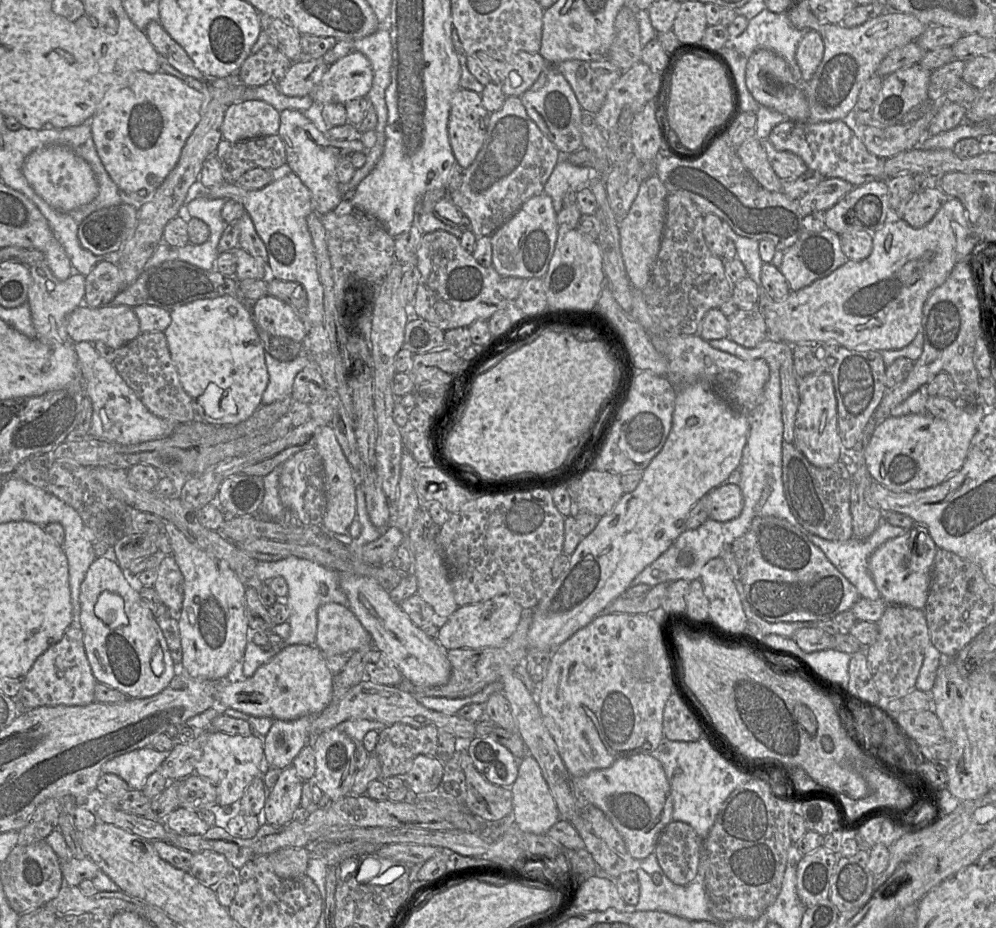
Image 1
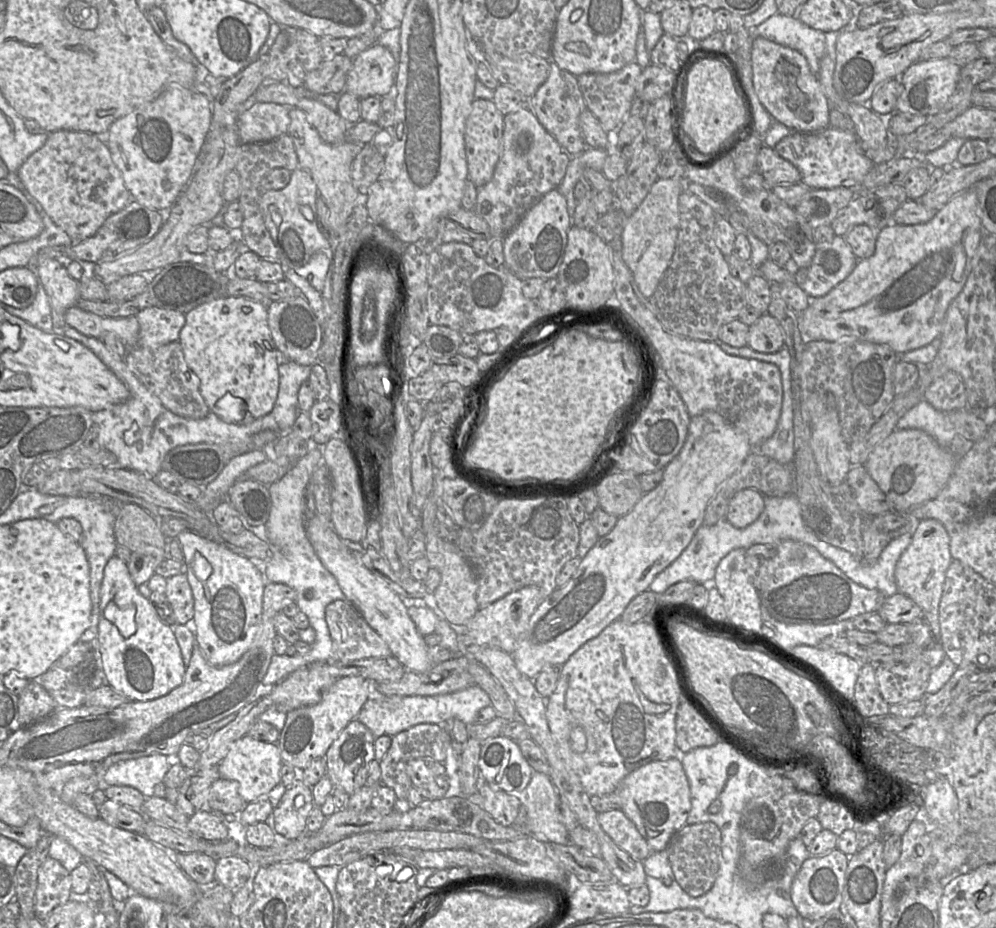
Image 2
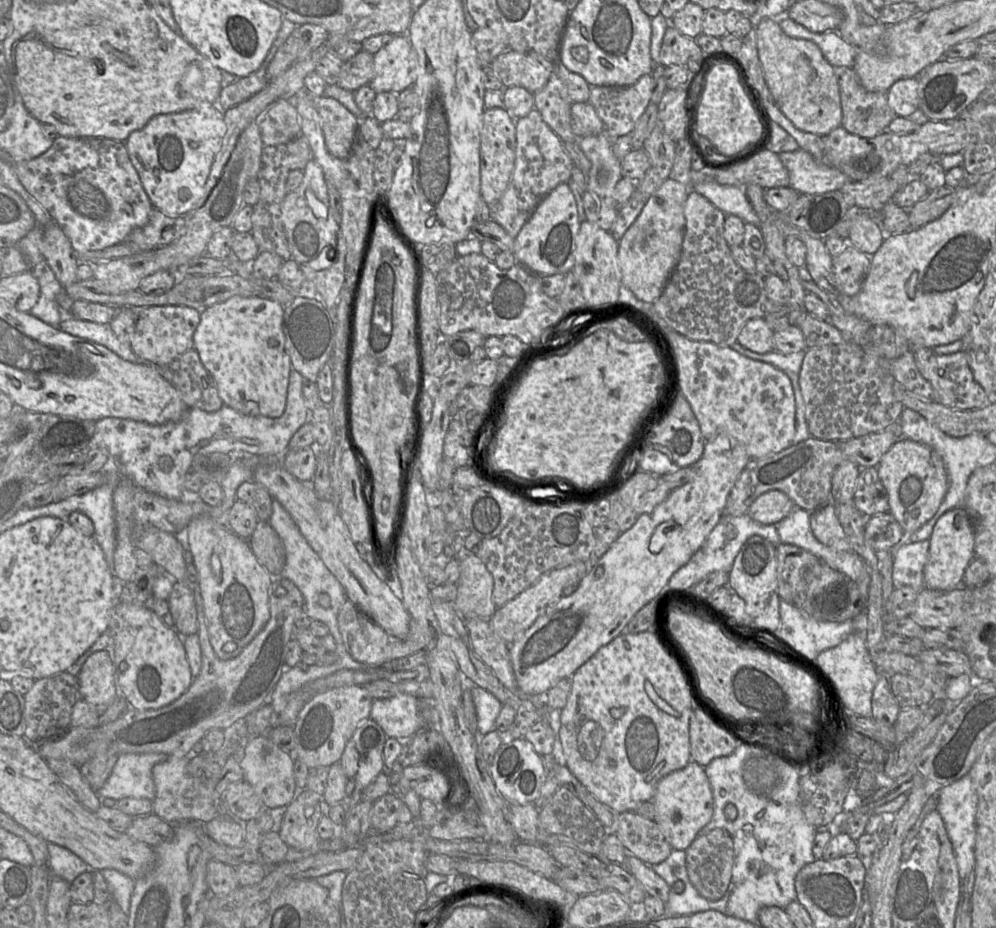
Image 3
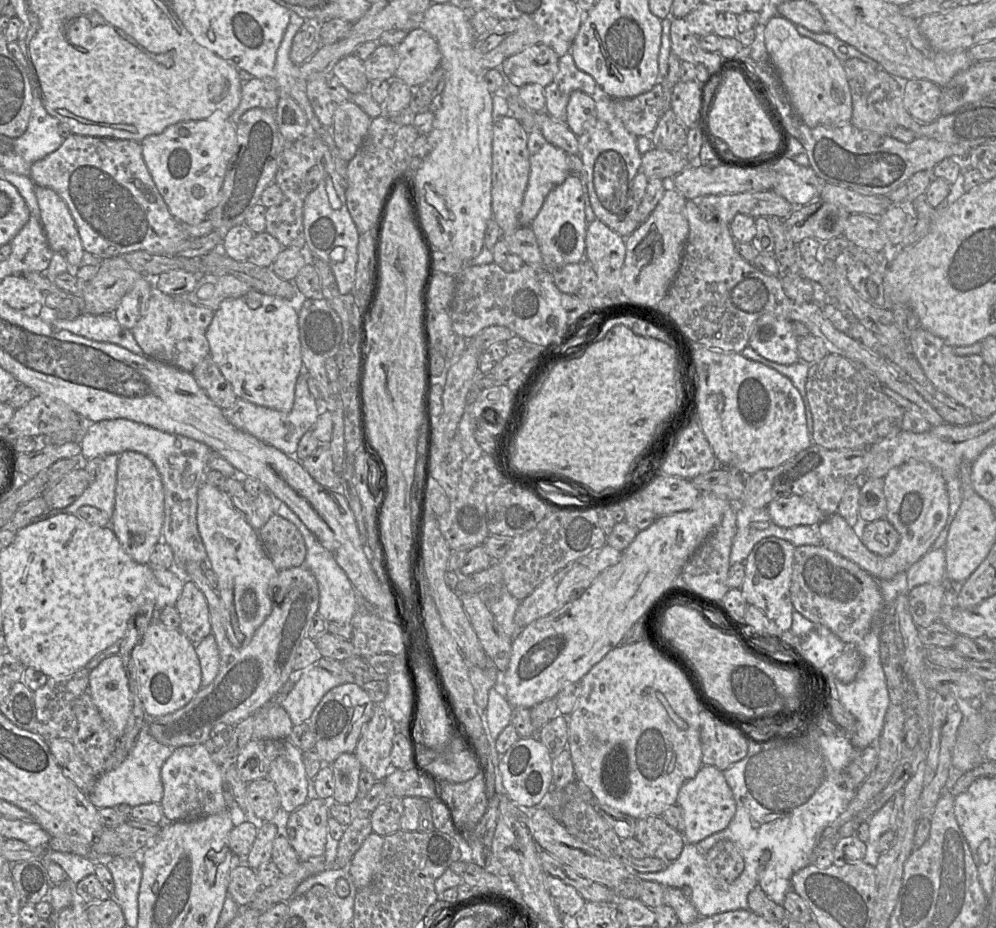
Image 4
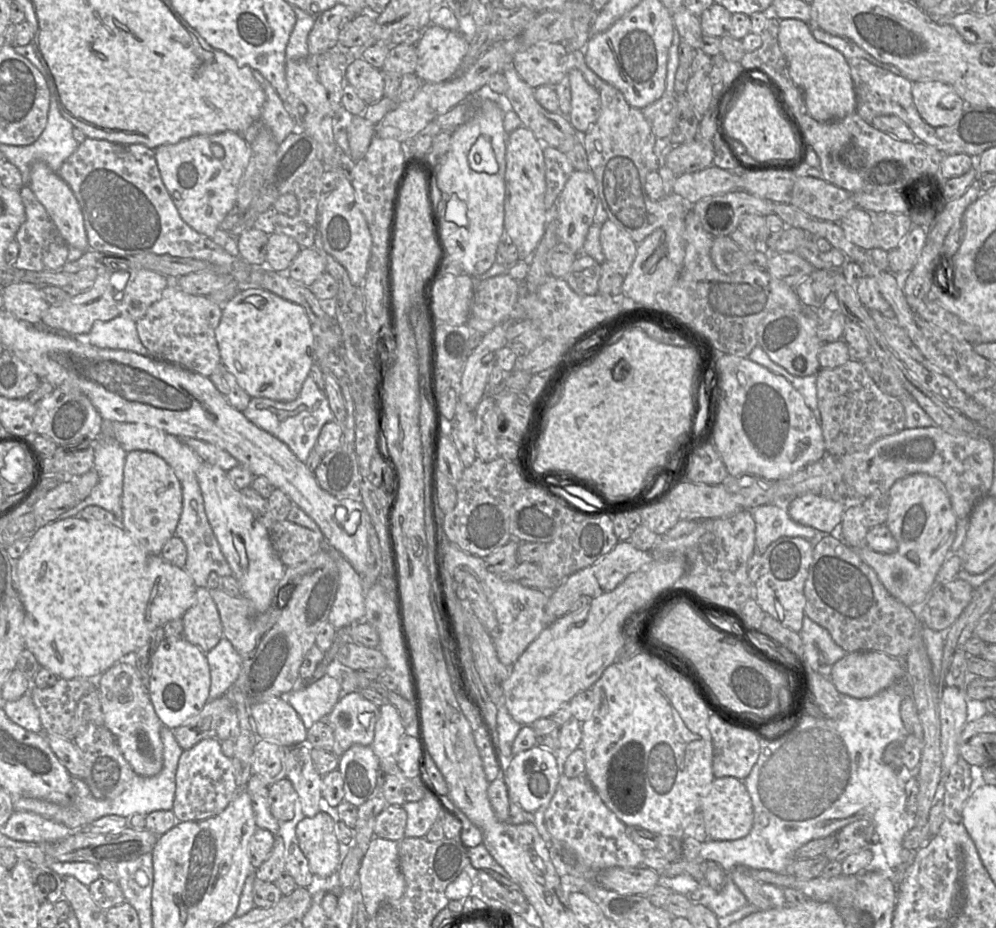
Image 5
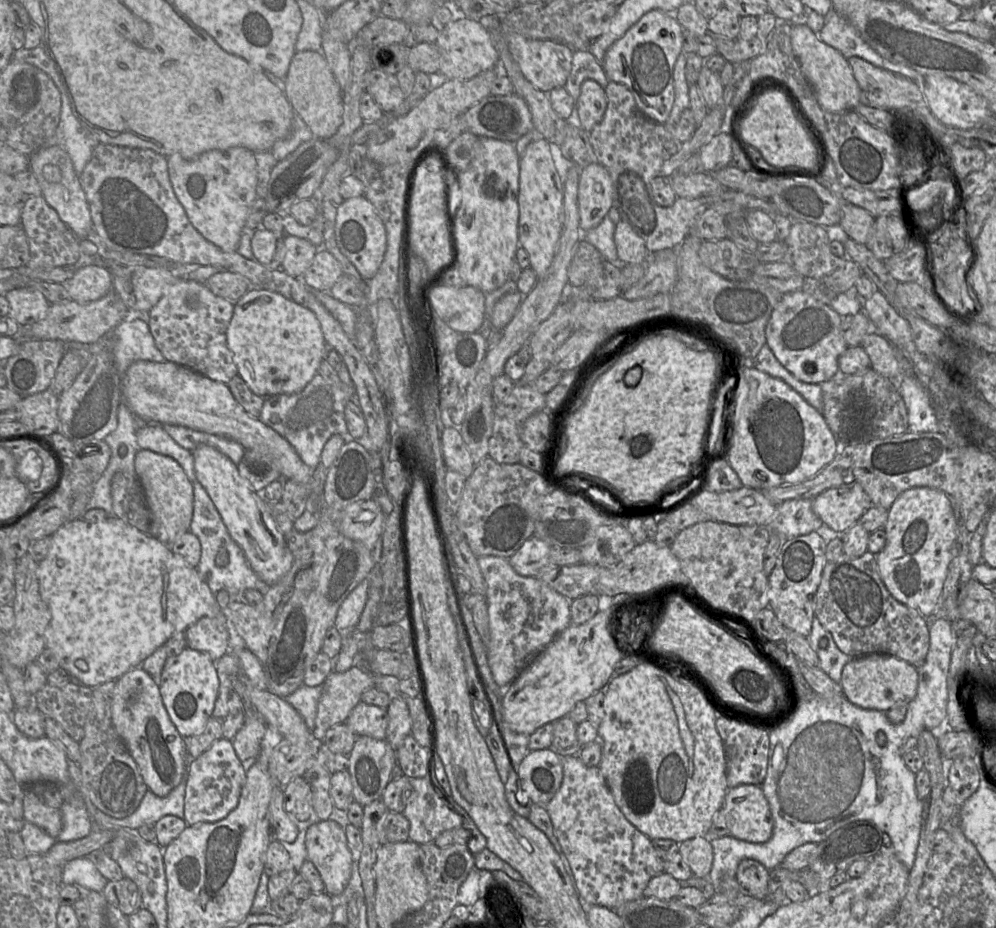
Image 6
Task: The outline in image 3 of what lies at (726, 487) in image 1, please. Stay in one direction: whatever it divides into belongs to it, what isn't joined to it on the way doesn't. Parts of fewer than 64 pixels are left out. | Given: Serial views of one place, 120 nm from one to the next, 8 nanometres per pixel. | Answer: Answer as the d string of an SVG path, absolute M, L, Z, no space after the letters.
M768 491L751 504L747 515L763 525L771 525L783 520L794 508L793 502L783 492Z

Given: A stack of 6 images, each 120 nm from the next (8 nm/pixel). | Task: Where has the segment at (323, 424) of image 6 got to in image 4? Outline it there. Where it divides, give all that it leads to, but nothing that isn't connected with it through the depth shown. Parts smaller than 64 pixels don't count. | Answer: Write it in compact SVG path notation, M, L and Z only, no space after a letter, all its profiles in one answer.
M304 369L296 382L293 406L287 412L278 411L256 405L246 400L238 399L231 408L222 410L223 414L236 428L281 450L291 459L300 461L297 456L298 443L301 437L313 427L320 415L316 399L310 393L306 380L306 370Z

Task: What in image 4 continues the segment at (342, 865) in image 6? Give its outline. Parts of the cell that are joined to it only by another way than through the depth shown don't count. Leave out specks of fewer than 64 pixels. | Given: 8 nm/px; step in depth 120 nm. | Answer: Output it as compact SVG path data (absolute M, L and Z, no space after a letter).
M311 798L290 813L287 839L301 861L323 857L328 839L328 817L324 801Z

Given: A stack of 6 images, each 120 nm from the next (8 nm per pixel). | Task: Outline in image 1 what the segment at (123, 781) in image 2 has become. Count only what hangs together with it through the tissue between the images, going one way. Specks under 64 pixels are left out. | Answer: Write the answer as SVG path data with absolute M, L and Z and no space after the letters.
M151 747L133 750L107 761L102 772L119 776L131 789L142 790L148 776L159 769L168 753Z

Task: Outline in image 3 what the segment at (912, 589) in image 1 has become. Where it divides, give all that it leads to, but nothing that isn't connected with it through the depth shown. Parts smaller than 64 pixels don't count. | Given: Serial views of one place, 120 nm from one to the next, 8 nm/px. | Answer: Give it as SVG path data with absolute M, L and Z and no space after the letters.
M964 508L946 511L936 521L929 538L929 554L923 569L924 587L931 590L953 590L964 585L963 578L969 564L976 558L974 552L975 527Z

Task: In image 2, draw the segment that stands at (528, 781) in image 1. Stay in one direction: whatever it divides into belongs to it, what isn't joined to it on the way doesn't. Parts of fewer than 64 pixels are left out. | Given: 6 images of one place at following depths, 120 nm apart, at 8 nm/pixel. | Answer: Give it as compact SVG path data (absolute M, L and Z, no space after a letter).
M534 771L528 786L518 797L526 809L525 828L529 835L544 843L571 844L562 822L560 797L548 776Z

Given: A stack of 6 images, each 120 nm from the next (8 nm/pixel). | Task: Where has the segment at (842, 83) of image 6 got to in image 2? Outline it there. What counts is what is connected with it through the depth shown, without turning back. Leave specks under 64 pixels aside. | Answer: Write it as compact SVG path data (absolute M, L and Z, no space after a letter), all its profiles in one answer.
M757 37L752 44L751 63L755 92L774 121L798 132L816 132L830 125L832 105L804 55L787 46Z

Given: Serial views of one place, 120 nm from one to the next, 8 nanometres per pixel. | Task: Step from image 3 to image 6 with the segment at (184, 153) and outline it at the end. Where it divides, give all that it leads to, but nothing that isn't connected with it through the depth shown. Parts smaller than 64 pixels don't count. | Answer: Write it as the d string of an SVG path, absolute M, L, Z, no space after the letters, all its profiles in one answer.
M233 147L225 151L210 150L194 159L173 154L167 157L167 162L173 191L194 228L224 252L237 252L247 217L257 199L258 170L254 152L245 147Z

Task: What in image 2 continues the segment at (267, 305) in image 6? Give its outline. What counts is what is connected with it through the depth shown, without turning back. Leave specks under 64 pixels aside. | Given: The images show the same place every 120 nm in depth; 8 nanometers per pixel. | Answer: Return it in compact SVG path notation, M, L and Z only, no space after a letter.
M223 296L185 313L179 340L185 361L200 380L200 393L211 413L227 423L248 423L270 413L279 391L279 364L289 361L281 355L273 340L267 303L245 297Z

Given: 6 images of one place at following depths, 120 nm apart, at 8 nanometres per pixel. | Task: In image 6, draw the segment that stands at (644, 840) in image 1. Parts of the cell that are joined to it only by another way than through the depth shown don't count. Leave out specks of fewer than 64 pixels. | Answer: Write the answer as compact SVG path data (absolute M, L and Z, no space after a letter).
M741 784L729 788L722 808L729 836L751 843L764 843L771 838L773 819L760 786Z

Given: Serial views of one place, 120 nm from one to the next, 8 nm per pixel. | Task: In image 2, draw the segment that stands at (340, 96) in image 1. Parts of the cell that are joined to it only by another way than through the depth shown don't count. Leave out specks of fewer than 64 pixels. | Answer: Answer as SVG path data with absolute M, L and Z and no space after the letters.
M374 44L352 60L345 92L362 99L370 96L384 97L395 91L397 61L391 52Z

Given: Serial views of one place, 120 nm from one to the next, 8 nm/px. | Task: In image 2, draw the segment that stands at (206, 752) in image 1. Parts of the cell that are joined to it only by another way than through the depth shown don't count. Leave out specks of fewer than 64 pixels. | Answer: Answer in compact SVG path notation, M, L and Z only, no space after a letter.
M245 735L232 744L217 767L220 778L235 782L239 794L249 803L259 798L267 798L269 792L281 783L280 771L283 765L277 744L262 742Z

